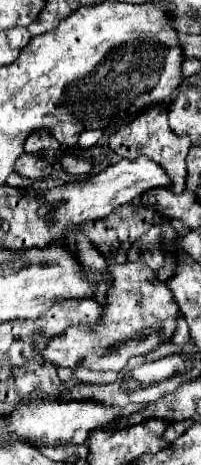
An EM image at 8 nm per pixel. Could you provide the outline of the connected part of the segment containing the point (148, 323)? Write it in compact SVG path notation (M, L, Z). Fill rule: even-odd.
M142 262L112 263L108 267L114 283L108 291L108 307L104 309L102 325L96 327L68 327L68 331L62 337L54 337L48 341L48 347L44 351L44 357L52 361L58 367L88 367L88 369L98 369L98 371L120 371L130 357L146 355L160 347L164 341L170 341L176 323L178 323L179 308L174 303L172 292L167 285L157 282L153 270L150 270ZM148 327L156 329L154 333L144 333Z

